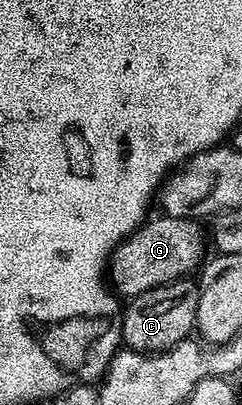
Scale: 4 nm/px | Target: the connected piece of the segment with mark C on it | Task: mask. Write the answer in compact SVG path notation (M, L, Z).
M190 278L174 280L133 297L122 313L122 344L132 352L166 352L187 339L196 328L200 291L199 285L192 281Z

